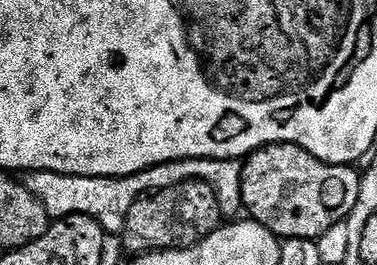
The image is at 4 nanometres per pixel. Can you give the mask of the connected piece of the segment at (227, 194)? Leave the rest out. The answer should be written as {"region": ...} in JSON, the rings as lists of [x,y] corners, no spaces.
{"region":[[[239,160],[171,161],[165,165],[156,165],[145,173],[135,173],[129,177],[79,177],[61,173],[28,173],[22,183],[39,199],[42,207],[46,207],[49,218],[86,215],[93,217],[104,228],[105,234],[120,235],[124,231],[126,215],[139,197],[151,193],[154,189],[174,187],[183,181],[205,181],[210,188],[215,189],[220,212],[225,218],[235,218],[239,214],[236,212],[241,212],[244,200],[242,199],[242,165]]]}

